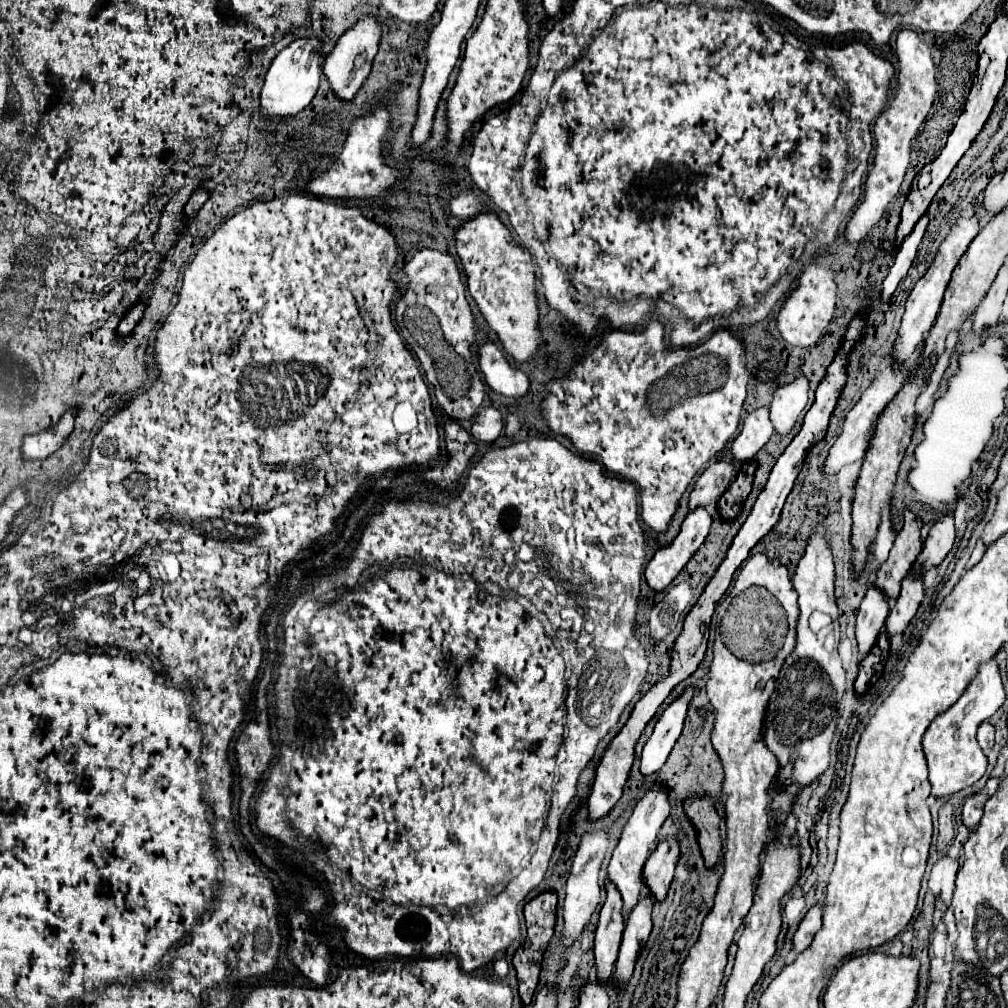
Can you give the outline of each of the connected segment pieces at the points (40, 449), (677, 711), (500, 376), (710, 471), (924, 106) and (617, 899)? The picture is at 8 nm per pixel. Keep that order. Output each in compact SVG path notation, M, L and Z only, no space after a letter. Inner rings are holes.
M66 410L62 420L52 430L44 430L40 434L26 436L22 454L26 458L36 458L36 460L42 460L42 458L50 456L70 436L70 432L74 428L74 416L76 416L76 410Z
M694 686L686 688L686 692L680 698L676 698L664 710L660 720L656 722L656 728L654 728L650 740L644 744L644 750L640 756L642 758L642 762L640 762L640 774L642 776L654 774L666 762L670 750L674 748L674 744L682 732L682 724L686 718L688 702L692 700L692 692L694 692Z
M482 342L482 344L478 344L476 354L478 354L480 372L484 374L486 384L494 392L504 394L504 396L512 396L512 398L524 396L524 392L528 392L528 386L530 386L528 376L522 370L514 368L504 358L504 354L498 350L496 344Z
M720 460L710 464L698 478L692 494L690 494L690 508L698 508L698 506L708 506L712 500L720 498L734 476L734 464L728 460Z
M900 30L896 38L896 56L898 56L898 74L896 74L896 94L890 106L878 116L874 124L874 136L876 136L876 154L872 170L866 176L866 188L864 188L864 200L856 208L854 216L850 218L844 242L854 244L860 242L874 224L882 218L888 202L898 194L902 178L906 174L908 162L910 162L910 142L916 136L920 124L928 116L928 110L936 96L936 66L930 56L930 48L918 38L912 30Z
M606 880L606 902L600 910L600 922L596 928L596 970L598 980L608 980L614 972L614 964L618 958L618 948L622 940L624 928L624 912L622 912L622 896L618 888Z

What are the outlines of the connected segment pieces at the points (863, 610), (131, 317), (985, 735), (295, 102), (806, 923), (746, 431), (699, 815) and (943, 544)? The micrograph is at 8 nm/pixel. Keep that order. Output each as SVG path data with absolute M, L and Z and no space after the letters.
M870 584L856 616L856 640L862 656L870 652L870 648L878 638L878 632L884 630L888 610L890 610L890 602L886 594L878 590L874 584Z
M142 302L136 304L130 312L126 312L126 316L122 318L122 322L120 322L120 326L118 326L118 334L120 334L120 336L128 336L128 334L134 330L134 326L138 324L138 320L142 318L142 312L144 312L144 304L142 304Z
M984 722L978 728L978 742L980 742L980 748L984 752L990 752L992 750L992 746L994 746L994 726L990 722Z
M308 36L308 38L300 38L300 40L294 40L286 50L282 50L272 66L268 68L266 72L266 78L264 78L264 86L262 86L262 92L260 92L260 116L262 118L288 118L288 116L296 116L300 110L304 110L316 90L318 90L318 84L322 80L322 64L324 64L324 58L320 54L316 54L316 50L320 50L320 44L316 38Z
M812 906L806 916L800 920L798 930L792 936L792 950L794 952L802 952L814 938L814 934L822 928L822 908L820 906Z
M762 406L750 412L744 420L740 434L732 442L732 456L738 462L746 462L758 454L758 450L770 440L774 426L770 422L770 406Z
M696 798L688 800L684 804L686 814L690 816L694 828L698 830L698 842L706 860L706 866L714 866L718 862L720 850L722 850L722 838L720 838L720 814L714 808L714 800L708 798Z
M946 514L944 518L940 518L938 522L934 522L934 526L930 528L928 538L924 540L924 548L918 556L918 560L914 562L914 572L926 572L930 566L940 564L946 554L950 552L952 544L956 538L956 530L954 530L954 514Z

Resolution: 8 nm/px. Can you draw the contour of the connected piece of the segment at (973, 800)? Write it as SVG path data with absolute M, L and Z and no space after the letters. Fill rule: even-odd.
M986 792L974 794L974 796L970 796L970 798L966 800L966 804L964 804L964 808L962 808L962 820L964 820L964 824L966 824L970 830L972 830L972 828L978 824L978 820L982 818L986 800L988 800L988 794L986 794Z

